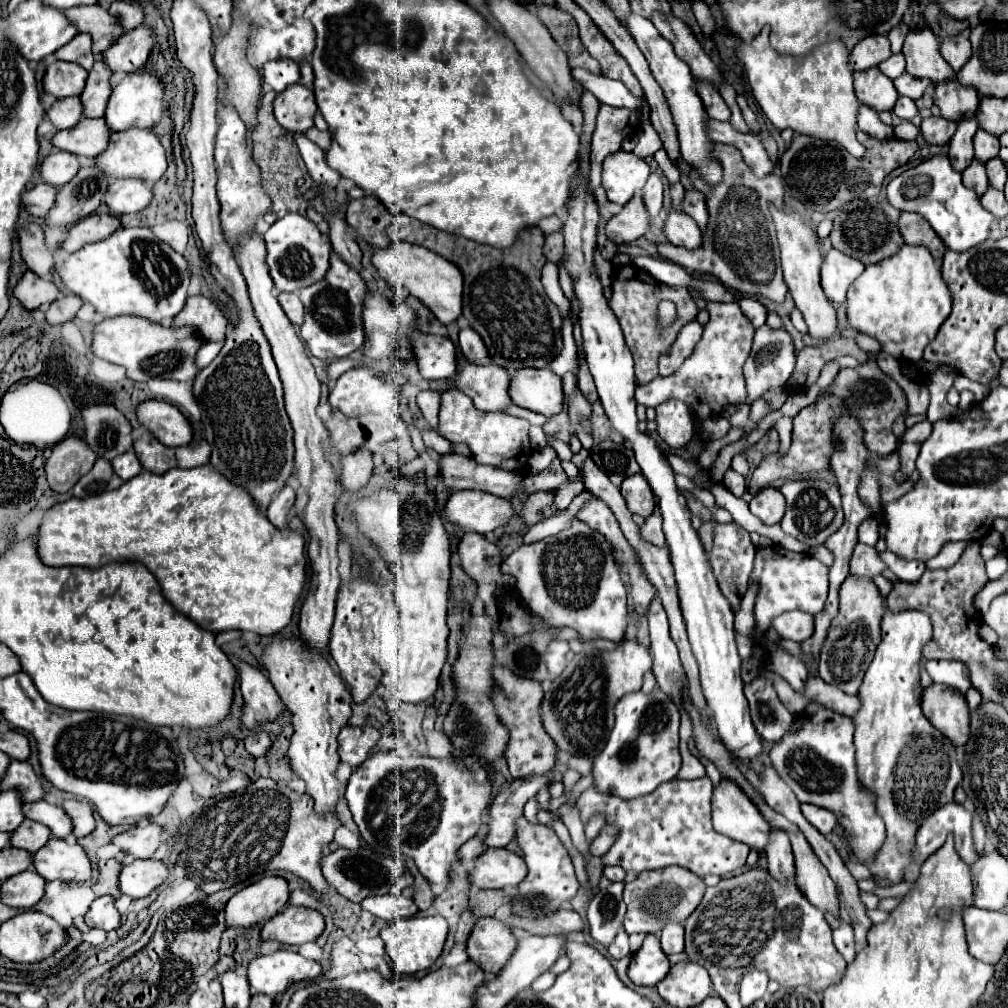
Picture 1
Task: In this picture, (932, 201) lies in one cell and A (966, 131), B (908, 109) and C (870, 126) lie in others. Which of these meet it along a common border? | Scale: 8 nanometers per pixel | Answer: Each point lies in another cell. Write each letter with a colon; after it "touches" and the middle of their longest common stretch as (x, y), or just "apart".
A: touches (951, 165)
B: apart
C: apart

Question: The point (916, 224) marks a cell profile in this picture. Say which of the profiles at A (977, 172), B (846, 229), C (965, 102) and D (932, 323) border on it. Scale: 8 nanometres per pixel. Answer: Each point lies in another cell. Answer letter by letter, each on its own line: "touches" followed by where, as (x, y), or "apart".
A: apart
B: touches (899, 229)
C: apart
D: touches (925, 248)

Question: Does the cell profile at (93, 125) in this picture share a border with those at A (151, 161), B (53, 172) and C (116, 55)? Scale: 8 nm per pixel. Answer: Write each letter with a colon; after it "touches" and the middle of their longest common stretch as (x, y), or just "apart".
A: touches (103, 149)
B: touches (68, 152)
C: apart

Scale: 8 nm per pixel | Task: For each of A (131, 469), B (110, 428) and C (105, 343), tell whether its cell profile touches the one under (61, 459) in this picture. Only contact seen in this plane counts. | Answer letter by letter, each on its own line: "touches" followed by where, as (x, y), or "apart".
A: apart
B: touches (89, 446)
C: apart

